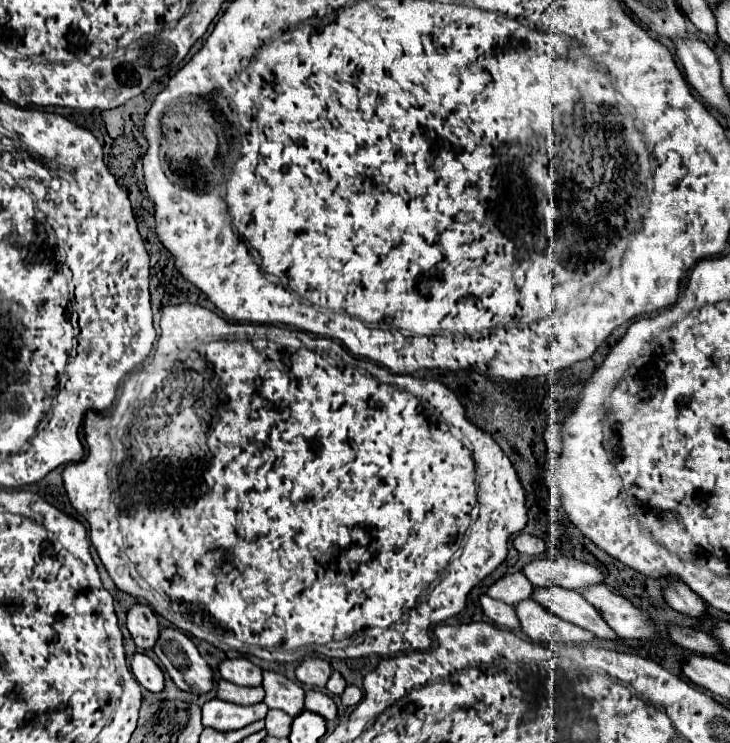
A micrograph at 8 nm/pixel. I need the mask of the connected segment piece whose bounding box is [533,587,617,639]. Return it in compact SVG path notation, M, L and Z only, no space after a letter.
M547 587L547 589L537 591L533 599L545 605L547 609L551 609L557 617L573 625L579 625L583 629L589 629L599 639L617 639L615 631L605 623L601 613L591 603L587 603L577 591L565 591L561 587Z

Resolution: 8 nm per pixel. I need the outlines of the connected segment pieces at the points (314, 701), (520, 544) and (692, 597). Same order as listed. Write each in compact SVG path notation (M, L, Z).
M307 691L305 695L305 709L311 713L321 715L327 723L335 721L337 717L337 707L333 703L333 699L321 691Z
M525 533L517 535L517 537L515 537L515 541L513 541L513 545L515 545L515 549L517 549L519 553L533 555L533 557L541 555L541 553L547 549L543 539L539 539L539 537L533 537L533 535L525 535Z
M667 579L667 589L665 589L665 601L679 613L689 615L689 617L701 617L707 607L705 601L685 583L677 583L677 579Z

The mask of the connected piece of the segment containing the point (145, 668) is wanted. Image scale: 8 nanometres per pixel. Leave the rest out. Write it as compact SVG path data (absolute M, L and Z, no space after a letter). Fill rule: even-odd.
M135 653L131 663L135 679L151 693L163 691L163 671L157 667L157 663L147 657L145 653Z

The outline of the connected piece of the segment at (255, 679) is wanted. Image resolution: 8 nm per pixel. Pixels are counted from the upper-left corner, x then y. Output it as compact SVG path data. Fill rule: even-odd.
M227 659L219 665L221 677L241 687L257 687L263 681L263 671L249 659Z

